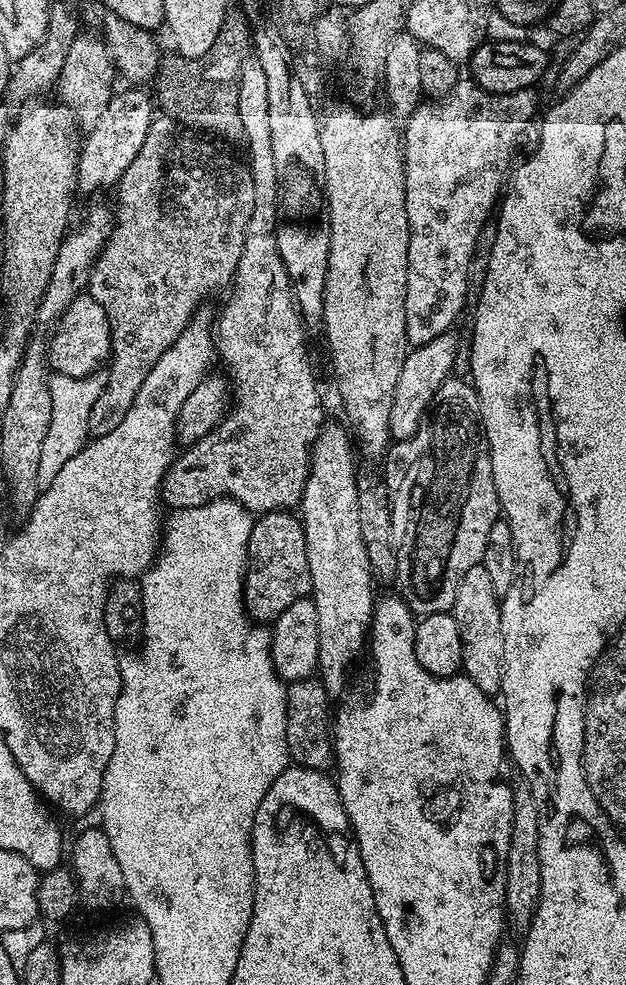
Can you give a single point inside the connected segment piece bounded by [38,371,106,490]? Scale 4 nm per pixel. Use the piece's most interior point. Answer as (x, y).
(71, 399)

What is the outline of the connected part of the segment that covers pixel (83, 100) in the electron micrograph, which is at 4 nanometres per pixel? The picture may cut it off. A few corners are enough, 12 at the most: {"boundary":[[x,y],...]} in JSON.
{"boundary":[[103,39],[70,42],[54,92],[87,130],[102,118],[118,73]]}

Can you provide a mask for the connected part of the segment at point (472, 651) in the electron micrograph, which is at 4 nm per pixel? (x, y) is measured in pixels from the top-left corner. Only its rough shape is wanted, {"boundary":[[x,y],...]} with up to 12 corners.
{"boundary":[[478,563],[451,610],[463,675],[491,697],[504,677],[500,601]]}

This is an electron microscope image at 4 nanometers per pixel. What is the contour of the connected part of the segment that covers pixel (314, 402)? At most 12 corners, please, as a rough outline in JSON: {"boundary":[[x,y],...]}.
{"boundary":[[272,216],[215,321],[231,404],[172,510],[299,505],[326,422]]}

